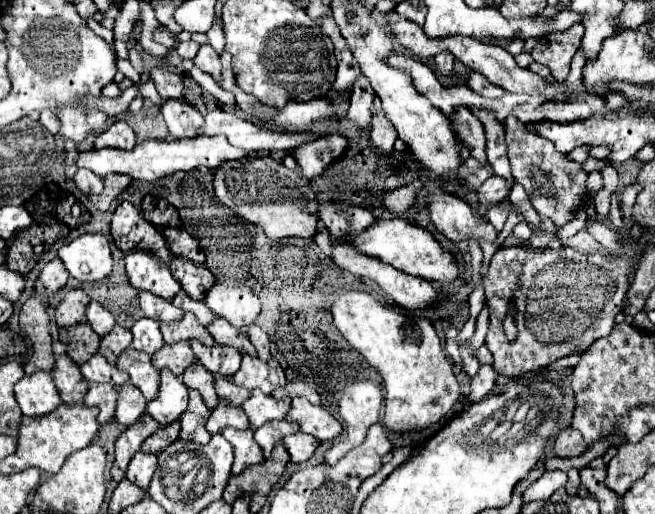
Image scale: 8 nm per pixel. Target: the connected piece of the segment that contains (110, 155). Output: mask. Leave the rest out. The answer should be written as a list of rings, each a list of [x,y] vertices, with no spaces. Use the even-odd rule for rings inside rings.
[[[199,136],[199,138],[183,138],[183,140],[145,140],[135,146],[135,150],[119,150],[119,148],[103,148],[103,150],[89,150],[81,152],[77,166],[79,168],[89,168],[97,176],[107,176],[109,172],[119,172],[119,174],[129,174],[135,180],[149,180],[155,182],[167,174],[173,174],[177,170],[193,170],[197,166],[207,166],[207,168],[217,168],[219,164],[227,160],[241,160],[247,156],[247,152],[231,146],[227,138],[223,136]]]

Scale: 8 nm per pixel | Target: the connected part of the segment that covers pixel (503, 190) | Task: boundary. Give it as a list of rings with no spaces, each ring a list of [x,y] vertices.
[[[491,176],[487,178],[479,188],[477,188],[477,200],[479,200],[479,214],[487,214],[487,210],[491,206],[495,206],[495,202],[501,202],[507,194],[509,194],[509,180],[505,180],[503,176]]]

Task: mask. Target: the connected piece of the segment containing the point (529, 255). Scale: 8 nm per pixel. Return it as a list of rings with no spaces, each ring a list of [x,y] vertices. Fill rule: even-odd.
[[[633,236],[629,238],[627,252],[617,254],[615,262],[607,262],[599,254],[583,256],[575,254],[575,250],[563,248],[499,248],[489,262],[487,276],[483,278],[491,312],[485,346],[493,354],[493,370],[501,376],[519,378],[519,374],[535,372],[569,354],[583,352],[597,338],[607,336],[627,294],[631,244]],[[513,304],[517,338],[515,342],[509,342],[503,332],[503,322]]]

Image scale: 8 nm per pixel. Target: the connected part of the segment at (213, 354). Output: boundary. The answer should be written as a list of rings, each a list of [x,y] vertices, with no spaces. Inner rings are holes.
[[[189,340],[197,360],[213,374],[221,374],[221,376],[233,376],[239,370],[241,364],[241,352],[233,350],[231,346],[221,346],[221,344],[213,344],[213,346],[205,346],[199,340]]]

